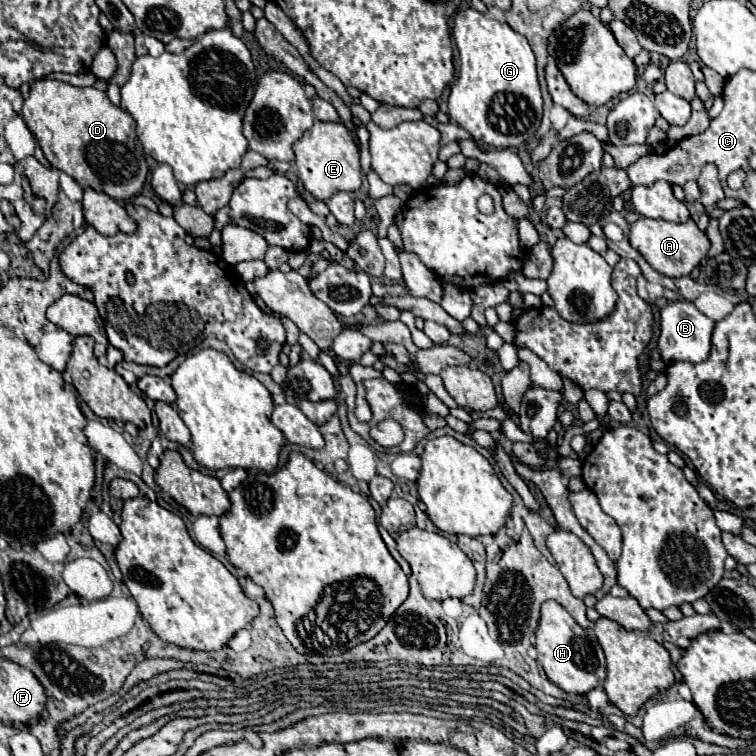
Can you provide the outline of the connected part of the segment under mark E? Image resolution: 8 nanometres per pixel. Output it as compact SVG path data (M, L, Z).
M314 122L314 126L304 132L304 136L294 142L294 172L298 180L304 184L304 190L310 192L316 200L328 200L336 192L354 192L362 184L362 170L360 170L360 154L358 148L348 136L348 128L344 124L328 124L328 122Z

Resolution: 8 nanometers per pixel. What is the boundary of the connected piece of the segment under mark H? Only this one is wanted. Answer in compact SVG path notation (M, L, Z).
M554 600L542 604L542 616L536 630L538 664L544 668L550 682L554 682L564 692L586 694L598 686L602 686L606 678L606 658L592 630L584 630L576 624L576 620Z

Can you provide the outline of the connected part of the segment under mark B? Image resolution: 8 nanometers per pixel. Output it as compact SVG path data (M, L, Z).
M678 300L670 302L662 308L660 312L662 322L660 322L660 338L658 338L658 348L662 352L664 364L674 364L674 362L704 362L710 356L710 336L714 330L714 320L704 316L692 302Z

